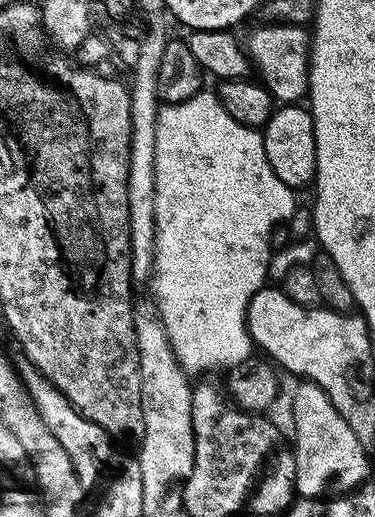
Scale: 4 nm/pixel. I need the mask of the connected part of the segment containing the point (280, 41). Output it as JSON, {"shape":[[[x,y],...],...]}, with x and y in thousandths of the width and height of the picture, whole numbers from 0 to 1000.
{"shape":[[[696,46],[688,58],[664,66],[659,103],[672,133],[699,166],[717,172],[720,186],[749,201],[792,201],[816,188],[824,172],[824,85],[829,66],[813,50],[755,50],[747,46]]]}

